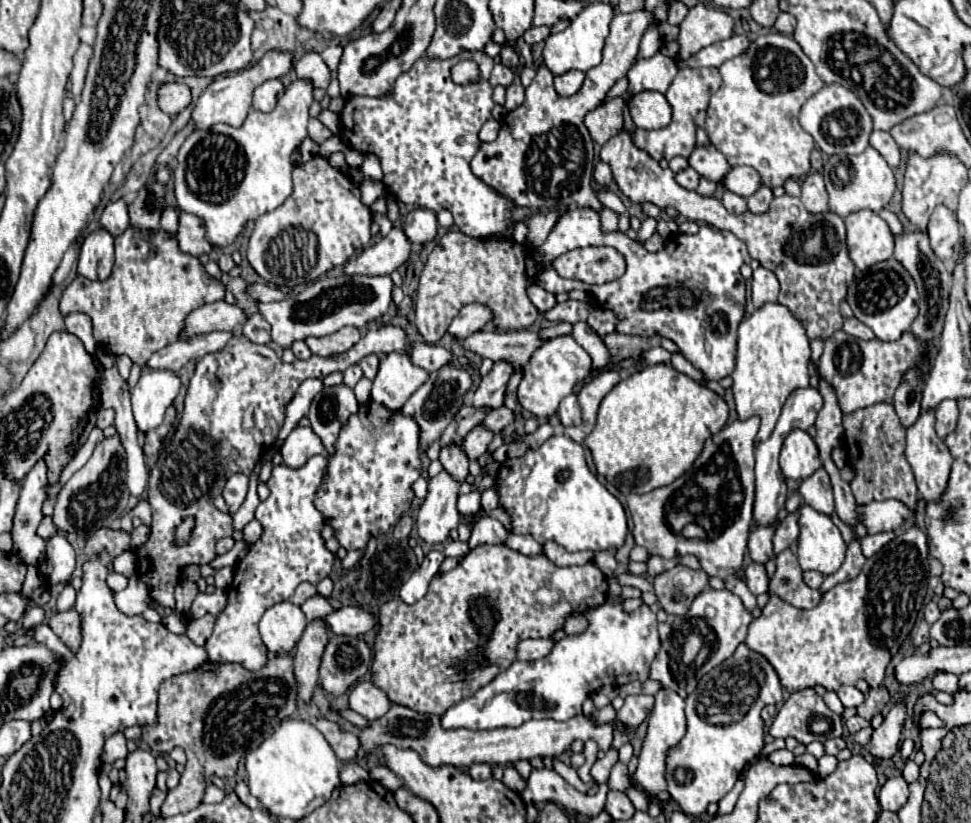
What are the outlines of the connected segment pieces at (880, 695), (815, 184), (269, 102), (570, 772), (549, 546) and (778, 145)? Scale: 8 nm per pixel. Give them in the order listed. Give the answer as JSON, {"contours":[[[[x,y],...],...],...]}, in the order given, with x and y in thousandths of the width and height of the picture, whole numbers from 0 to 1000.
{"contours":[[[[910,834],[896,838],[890,855],[884,858],[884,870],[888,870],[890,875],[898,875],[898,870],[904,868],[912,853],[915,853],[915,838]]],[[[834,209],[828,216],[824,243],[838,260],[853,255],[853,233],[849,228],[849,216],[844,209]]],[[[284,95],[284,97],[276,97],[272,102],[268,102],[264,109],[262,109],[262,124],[260,129],[268,136],[278,136],[282,129],[284,129],[284,122],[286,117],[292,112],[292,104],[290,100]]],[[[572,921],[570,922],[570,932],[571,936],[575,938],[575,940],[577,940],[577,943],[579,943],[583,950],[585,950],[585,953],[593,957],[595,961],[604,964],[610,957],[611,949],[607,953],[600,951],[594,942],[594,936],[589,931],[583,930],[582,927]]],[[[562,659],[560,661],[560,673],[573,685],[573,688],[591,688],[591,685],[604,685],[610,683],[612,671],[585,671],[583,666],[579,666],[577,661],[571,659]]],[[[803,39],[785,41],[774,49],[768,63],[754,73],[748,73],[739,85],[744,90],[744,104],[731,119],[725,158],[731,173],[748,190],[750,199],[774,202],[783,211],[785,224],[791,228],[805,226],[812,216],[830,214],[834,209],[834,187],[838,182],[838,168],[822,151],[822,136],[828,124],[849,104],[849,100],[840,90],[838,78],[826,63],[822,51],[816,44]]]]}

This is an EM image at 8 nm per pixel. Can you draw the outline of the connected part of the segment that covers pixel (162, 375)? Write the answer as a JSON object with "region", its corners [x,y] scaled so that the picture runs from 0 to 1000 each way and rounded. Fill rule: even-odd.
{"region":[[[148,445],[142,467],[136,471],[136,498],[140,518],[152,525],[167,515],[171,496],[185,476],[185,457],[179,450]]]}

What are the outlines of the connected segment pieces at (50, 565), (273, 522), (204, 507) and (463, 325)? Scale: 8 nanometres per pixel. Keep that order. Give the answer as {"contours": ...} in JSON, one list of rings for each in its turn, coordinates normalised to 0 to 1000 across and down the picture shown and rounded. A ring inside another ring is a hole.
{"contours":[[[[54,651],[47,656],[47,680],[41,685],[41,697],[51,705],[51,712],[70,707],[76,695],[76,666],[66,651]]],[[[321,554],[313,566],[299,569],[295,564],[282,566],[280,578],[276,583],[278,603],[268,610],[264,617],[264,632],[270,637],[272,646],[266,659],[255,666],[253,678],[249,678],[241,695],[241,707],[235,717],[235,736],[227,744],[218,773],[212,778],[212,792],[218,804],[243,804],[253,814],[266,814],[274,807],[274,785],[266,770],[266,756],[270,746],[286,731],[297,729],[309,707],[327,710],[327,705],[336,702],[342,695],[344,673],[334,663],[330,644],[334,639],[332,625],[323,617],[323,600],[327,586],[332,586],[332,576],[336,576],[336,554]]],[[[398,394],[387,401],[379,401],[371,411],[371,416],[365,418],[354,430],[336,433],[336,435],[321,433],[317,440],[303,437],[301,442],[292,442],[278,420],[262,418],[251,406],[245,406],[245,403],[235,413],[235,418],[229,425],[208,433],[202,440],[200,457],[196,459],[196,467],[194,467],[185,515],[183,515],[181,525],[177,527],[177,532],[173,535],[173,539],[169,542],[165,559],[161,561],[161,566],[154,574],[152,612],[157,617],[157,642],[154,642],[152,656],[140,668],[140,680],[142,680],[142,697],[144,697],[146,707],[152,712],[157,729],[163,731],[165,736],[179,739],[179,712],[185,705],[187,690],[196,688],[196,685],[216,683],[222,676],[222,668],[220,668],[222,659],[227,654],[239,651],[239,629],[237,629],[237,625],[227,622],[220,615],[220,608],[229,600],[237,578],[241,578],[245,574],[260,576],[262,564],[266,561],[270,549],[274,549],[282,539],[288,520],[292,518],[295,493],[301,488],[307,469],[315,459],[336,459],[342,452],[354,452],[358,445],[367,442],[373,433],[379,433],[379,430],[387,430],[387,428],[400,430],[400,428],[418,428],[418,425],[422,425],[422,413],[420,413],[418,403],[410,396]],[[192,629],[200,629],[200,642],[196,646],[196,654],[192,659],[183,661],[181,644]]],[[[480,369],[474,374],[472,384],[465,389],[461,403],[468,411],[478,411],[496,401],[498,394],[507,391],[507,386],[509,382],[501,369]]]]}

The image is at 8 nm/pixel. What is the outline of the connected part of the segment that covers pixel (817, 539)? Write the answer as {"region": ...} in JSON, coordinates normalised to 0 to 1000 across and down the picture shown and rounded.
{"region":[[[826,612],[824,615],[822,683],[826,693],[859,697],[871,676],[871,661],[855,627]]]}

